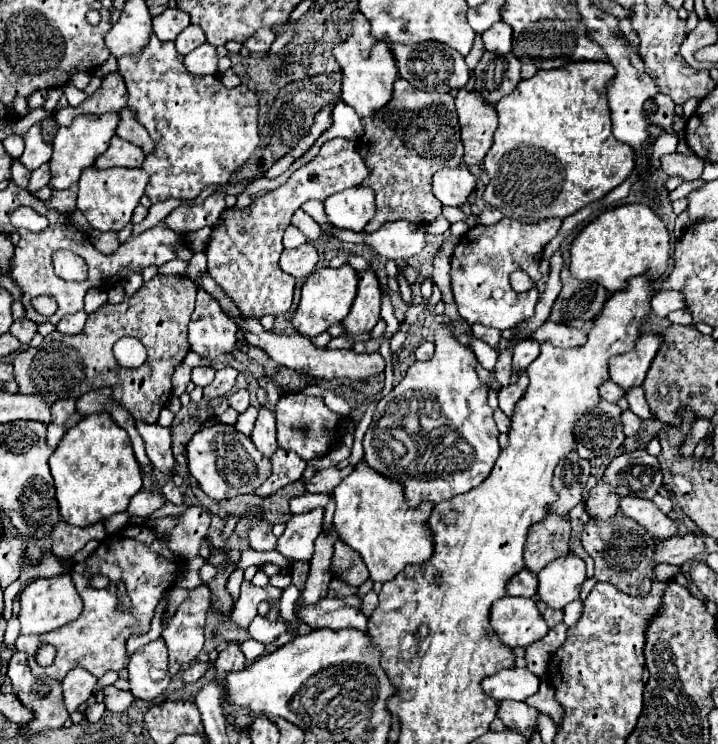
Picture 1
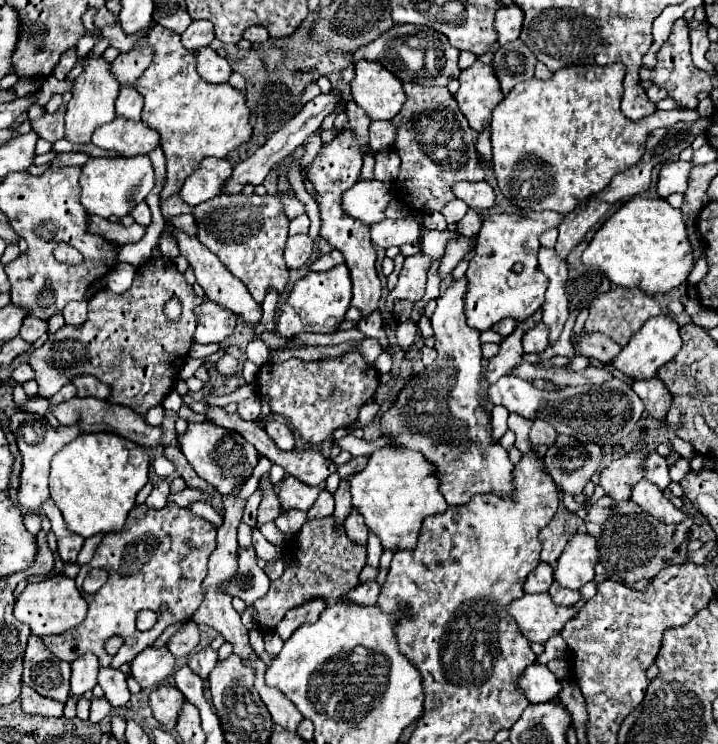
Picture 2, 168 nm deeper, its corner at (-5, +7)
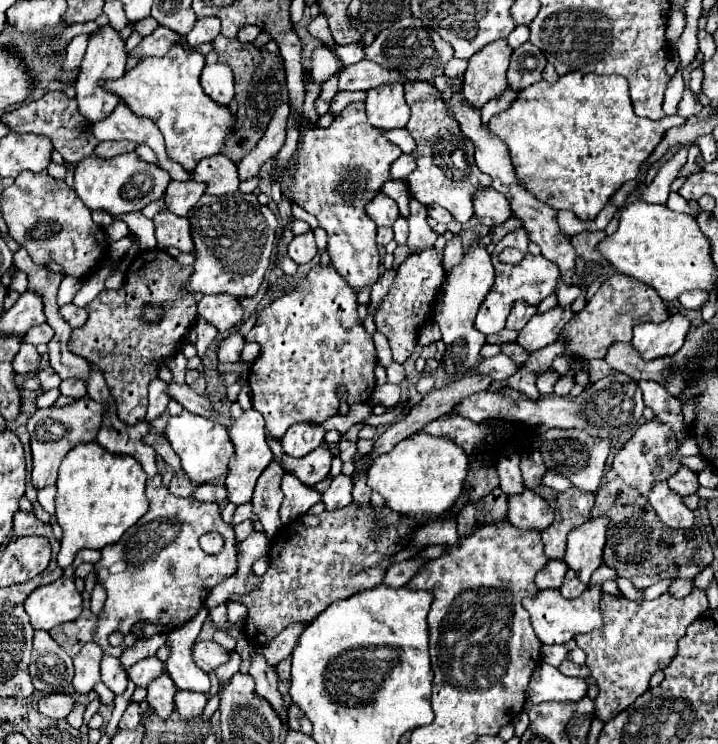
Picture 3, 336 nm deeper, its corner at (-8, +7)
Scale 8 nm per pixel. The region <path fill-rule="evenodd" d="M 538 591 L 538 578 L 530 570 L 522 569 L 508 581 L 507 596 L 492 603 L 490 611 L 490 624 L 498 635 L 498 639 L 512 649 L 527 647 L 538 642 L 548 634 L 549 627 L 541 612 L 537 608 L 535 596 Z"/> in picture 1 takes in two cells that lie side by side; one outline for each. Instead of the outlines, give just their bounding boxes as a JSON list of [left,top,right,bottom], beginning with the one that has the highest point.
[[506,569,538,598],[490,596,549,649]]

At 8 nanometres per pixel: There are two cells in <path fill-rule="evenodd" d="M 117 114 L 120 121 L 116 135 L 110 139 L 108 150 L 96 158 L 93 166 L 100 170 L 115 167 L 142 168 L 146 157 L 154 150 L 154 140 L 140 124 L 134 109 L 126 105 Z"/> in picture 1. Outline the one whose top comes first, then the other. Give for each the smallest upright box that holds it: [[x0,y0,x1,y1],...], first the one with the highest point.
[[116,105,155,157],[93,135,145,170]]

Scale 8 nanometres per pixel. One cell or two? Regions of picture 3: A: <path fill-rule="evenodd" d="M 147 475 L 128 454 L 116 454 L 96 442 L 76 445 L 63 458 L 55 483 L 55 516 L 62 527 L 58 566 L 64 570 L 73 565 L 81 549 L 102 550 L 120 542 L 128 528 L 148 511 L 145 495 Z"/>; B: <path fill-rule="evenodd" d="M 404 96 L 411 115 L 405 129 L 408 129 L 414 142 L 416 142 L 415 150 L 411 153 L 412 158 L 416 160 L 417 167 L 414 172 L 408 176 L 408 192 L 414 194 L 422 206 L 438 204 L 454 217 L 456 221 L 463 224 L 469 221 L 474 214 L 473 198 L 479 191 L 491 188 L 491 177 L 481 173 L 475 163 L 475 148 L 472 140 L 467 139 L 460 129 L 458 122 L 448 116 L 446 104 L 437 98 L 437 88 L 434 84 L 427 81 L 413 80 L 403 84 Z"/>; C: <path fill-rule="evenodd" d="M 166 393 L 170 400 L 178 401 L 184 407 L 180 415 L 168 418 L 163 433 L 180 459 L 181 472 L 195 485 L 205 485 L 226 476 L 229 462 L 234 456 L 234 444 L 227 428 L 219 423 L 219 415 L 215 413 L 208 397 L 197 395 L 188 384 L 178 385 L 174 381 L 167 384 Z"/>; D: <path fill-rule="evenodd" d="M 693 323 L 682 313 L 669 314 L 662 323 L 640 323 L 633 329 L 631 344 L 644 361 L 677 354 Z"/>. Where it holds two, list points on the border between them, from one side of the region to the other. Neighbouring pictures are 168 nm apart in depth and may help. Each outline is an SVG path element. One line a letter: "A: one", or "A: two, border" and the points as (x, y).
A: one
B: one
C: two, border (183, 409), (185, 408), (189, 412), (218, 420)
D: one

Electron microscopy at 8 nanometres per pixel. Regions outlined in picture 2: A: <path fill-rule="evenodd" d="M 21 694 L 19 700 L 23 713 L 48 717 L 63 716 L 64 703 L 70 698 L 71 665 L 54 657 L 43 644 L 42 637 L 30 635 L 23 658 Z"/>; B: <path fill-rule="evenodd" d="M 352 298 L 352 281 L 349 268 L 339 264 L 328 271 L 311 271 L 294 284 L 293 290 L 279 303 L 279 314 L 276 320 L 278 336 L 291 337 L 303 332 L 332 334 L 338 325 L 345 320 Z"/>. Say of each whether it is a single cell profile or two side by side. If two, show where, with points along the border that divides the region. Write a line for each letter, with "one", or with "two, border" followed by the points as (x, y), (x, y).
A: two, border (22, 682), (24, 681), (41, 695), (59, 700), (63, 704)
B: one

